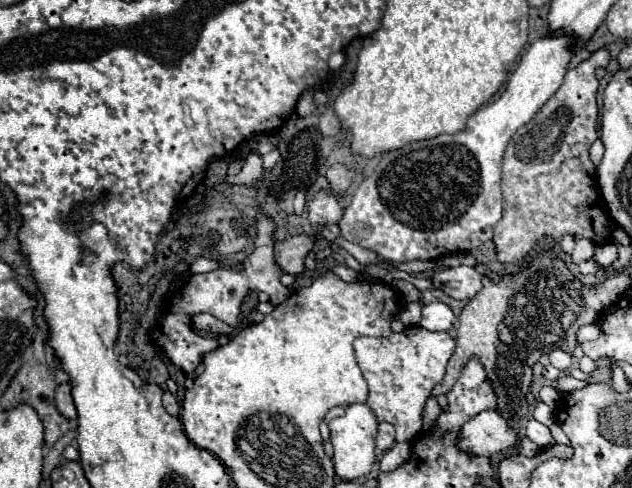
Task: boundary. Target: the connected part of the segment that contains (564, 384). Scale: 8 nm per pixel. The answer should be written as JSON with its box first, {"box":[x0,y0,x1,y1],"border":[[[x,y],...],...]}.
{"box":[555,376,587,392],"border":[[[561,376],[555,384],[555,388],[561,390],[561,392],[573,392],[573,390],[579,390],[579,388],[585,388],[585,386],[587,386],[587,382],[571,378],[571,376]]]}

